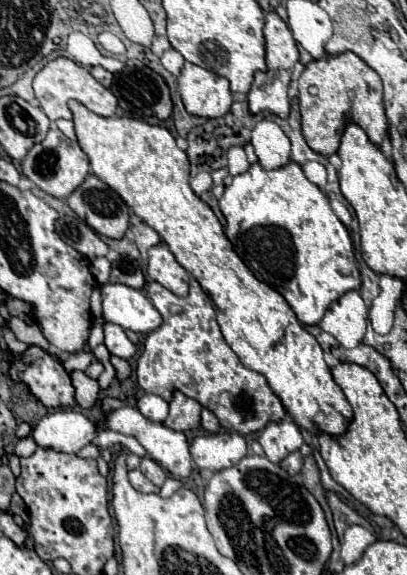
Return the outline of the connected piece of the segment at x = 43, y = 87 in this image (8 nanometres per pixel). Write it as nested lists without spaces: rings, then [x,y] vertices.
[[[59,56],[55,60],[51,60],[49,64],[43,66],[43,70],[37,72],[35,80],[33,80],[33,90],[35,96],[43,108],[43,112],[49,116],[49,120],[57,120],[57,118],[69,118],[69,108],[67,108],[67,100],[79,100],[81,104],[85,104],[91,112],[99,114],[99,116],[113,116],[117,110],[117,98],[111,90],[107,90],[105,86],[101,86],[87,68],[79,66],[77,62],[73,62],[71,58]]]

